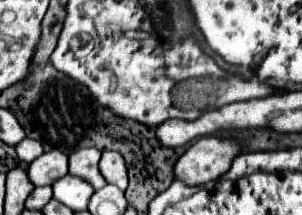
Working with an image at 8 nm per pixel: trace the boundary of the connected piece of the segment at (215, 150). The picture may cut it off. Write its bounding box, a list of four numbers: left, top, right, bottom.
[175,137,243,185]

